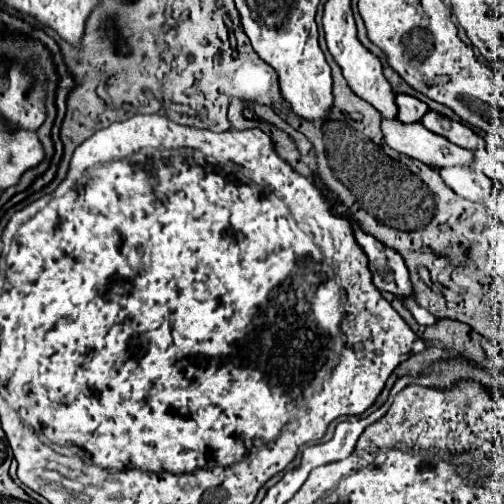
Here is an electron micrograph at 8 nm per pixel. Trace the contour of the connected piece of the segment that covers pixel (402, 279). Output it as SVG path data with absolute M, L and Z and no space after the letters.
M356 229L354 233L356 233L356 241L364 249L364 253L368 255L372 283L380 291L390 291L396 297L412 295L408 269L406 269L402 257L394 249L376 241L372 235L364 233L362 229Z

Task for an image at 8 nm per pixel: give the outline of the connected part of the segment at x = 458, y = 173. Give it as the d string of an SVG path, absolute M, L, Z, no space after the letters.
M466 165L452 167L452 169L440 169L438 173L446 185L450 185L458 195L462 195L470 201L482 201L484 195L488 195L496 187L500 187L484 173L474 171L472 167L466 167Z

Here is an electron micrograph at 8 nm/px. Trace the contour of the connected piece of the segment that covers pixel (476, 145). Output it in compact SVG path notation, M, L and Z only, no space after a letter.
M428 111L422 117L422 125L434 133L440 133L448 141L452 141L464 149L484 149L486 147L486 141L482 137L478 137L470 127L466 127L464 123L458 123L454 119L448 119L444 115L438 115L436 111Z

